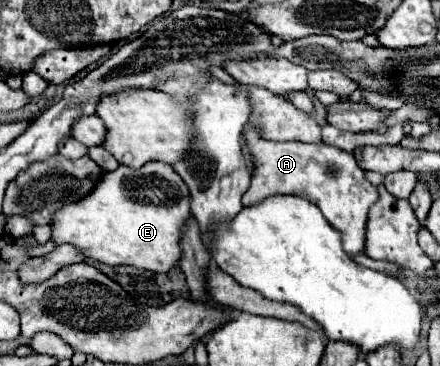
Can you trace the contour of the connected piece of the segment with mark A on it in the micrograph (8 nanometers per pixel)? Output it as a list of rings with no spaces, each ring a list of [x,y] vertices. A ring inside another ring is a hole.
[[[255,128],[245,132],[247,148],[255,160],[251,186],[243,196],[243,206],[255,206],[269,196],[301,196],[313,202],[327,222],[343,234],[343,248],[349,256],[363,254],[369,208],[379,200],[379,190],[367,182],[365,172],[353,154],[327,144],[275,142],[259,136]]]

